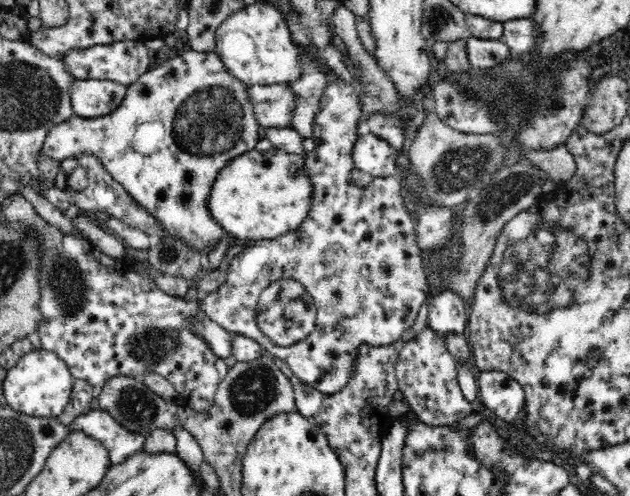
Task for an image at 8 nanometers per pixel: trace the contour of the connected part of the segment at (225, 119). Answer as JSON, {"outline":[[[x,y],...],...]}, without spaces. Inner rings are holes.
{"outline":[[[189,49],[151,68],[127,87],[125,98],[115,112],[92,119],[74,114],[73,118],[51,128],[43,144],[43,153],[59,162],[78,160],[83,154],[96,158],[113,180],[123,186],[139,206],[147,210],[154,224],[162,230],[162,238],[183,242],[205,259],[213,246],[228,236],[209,210],[209,192],[221,170],[231,160],[255,149],[262,137],[262,129],[255,117],[247,87],[228,72],[217,51],[195,52]]]}

